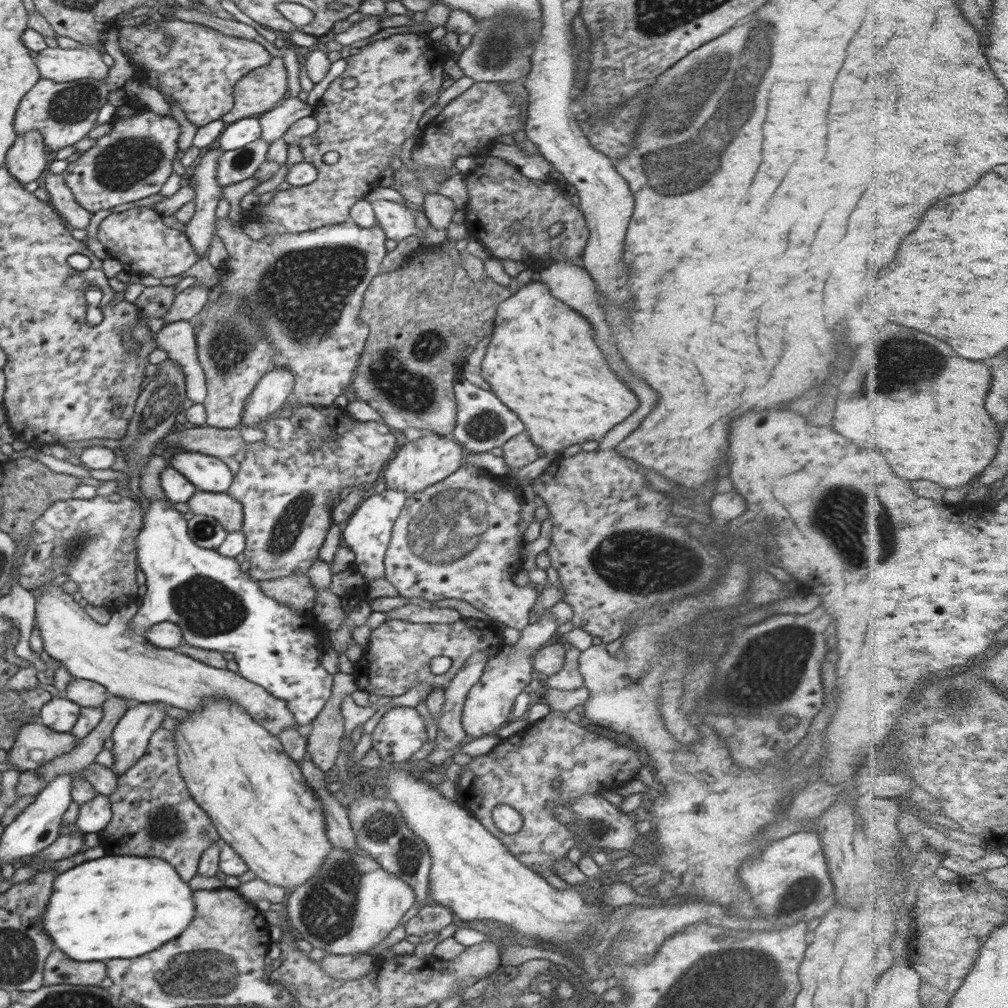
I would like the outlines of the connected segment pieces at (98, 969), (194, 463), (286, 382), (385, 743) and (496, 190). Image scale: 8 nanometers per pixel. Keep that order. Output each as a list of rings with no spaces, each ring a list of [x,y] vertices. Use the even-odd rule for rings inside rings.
[[[54,950],[45,960],[43,979],[46,985],[98,984],[106,978],[106,964],[94,962],[74,962],[64,952]]]
[[[201,452],[169,453],[169,464],[183,474],[198,491],[226,493],[233,474],[222,458]]]
[[[286,367],[271,368],[248,397],[239,428],[258,426],[266,418],[277,415],[294,387],[292,371]]]
[[[393,707],[382,712],[382,719],[371,738],[372,749],[378,752],[383,765],[403,765],[429,741],[418,710],[417,707]]]
[[[486,156],[483,164],[466,175],[468,193],[468,215],[466,223],[472,236],[487,248],[490,257],[513,261],[542,260],[548,250],[548,236],[544,233],[546,222],[570,222],[572,236],[564,238],[564,248],[570,254],[583,254],[589,238],[589,228],[580,205],[574,205],[563,194],[563,188],[554,180],[541,182],[530,179],[516,166],[498,157]],[[514,222],[521,222],[519,231],[512,231]]]

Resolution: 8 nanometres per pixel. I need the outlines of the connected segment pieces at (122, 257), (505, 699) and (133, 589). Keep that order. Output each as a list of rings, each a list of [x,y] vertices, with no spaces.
[[[134,207],[119,213],[111,213],[98,226],[97,240],[102,243],[110,257],[122,262],[129,274],[150,275],[154,278],[178,277],[197,262],[196,252],[184,232],[162,223],[162,214],[150,207]]]
[[[548,609],[540,620],[521,630],[520,639],[516,643],[504,644],[496,654],[488,658],[480,680],[467,694],[461,714],[461,724],[468,739],[496,734],[508,724],[513,707],[523,697],[522,690],[532,680],[532,658],[544,642],[555,634],[557,626],[555,616]]]
[[[114,493],[112,496],[96,495],[90,499],[72,498],[58,500],[50,505],[34,522],[35,530],[29,534],[22,564],[19,567],[19,583],[28,590],[44,581],[65,574],[68,580],[78,585],[83,598],[94,606],[121,608],[127,605],[132,594],[138,592],[136,583],[137,534],[142,531],[144,507],[130,499]]]

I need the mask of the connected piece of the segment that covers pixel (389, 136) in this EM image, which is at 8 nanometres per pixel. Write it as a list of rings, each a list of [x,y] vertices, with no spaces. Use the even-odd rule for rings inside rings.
[[[415,29],[376,42],[361,44],[360,52],[348,57],[344,72],[331,82],[317,102],[312,114],[319,122],[316,132],[297,142],[305,160],[317,168],[316,180],[305,187],[294,186],[287,190],[275,191],[273,201],[263,204],[263,208],[262,203],[258,204],[258,214],[262,216],[264,212],[269,220],[267,223],[258,220],[266,235],[313,231],[326,225],[349,221],[350,207],[379,186],[379,174],[389,166],[394,154],[400,154],[402,144],[413,134],[421,136],[423,128],[418,126],[418,120],[432,104],[436,104],[442,92],[440,86],[443,83],[445,59],[445,54],[432,44],[426,43],[415,33]],[[346,78],[354,78],[358,82],[357,86],[343,88],[342,82]],[[418,94],[424,94],[424,97],[417,100]],[[326,152],[338,152],[338,162],[335,164],[324,162],[322,156]]]

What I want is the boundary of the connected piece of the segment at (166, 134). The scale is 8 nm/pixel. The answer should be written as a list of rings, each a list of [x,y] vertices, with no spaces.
[[[130,97],[125,98],[124,105],[134,106],[137,109],[137,114],[128,119],[115,117],[114,127],[106,135],[97,138],[91,149],[81,154],[81,157],[76,161],[68,163],[66,170],[63,172],[65,185],[72,191],[76,202],[91,213],[158,194],[169,176],[174,174],[172,162],[179,150],[177,145],[178,136],[180,136],[178,122],[172,116],[154,113],[148,107],[141,105]]]

